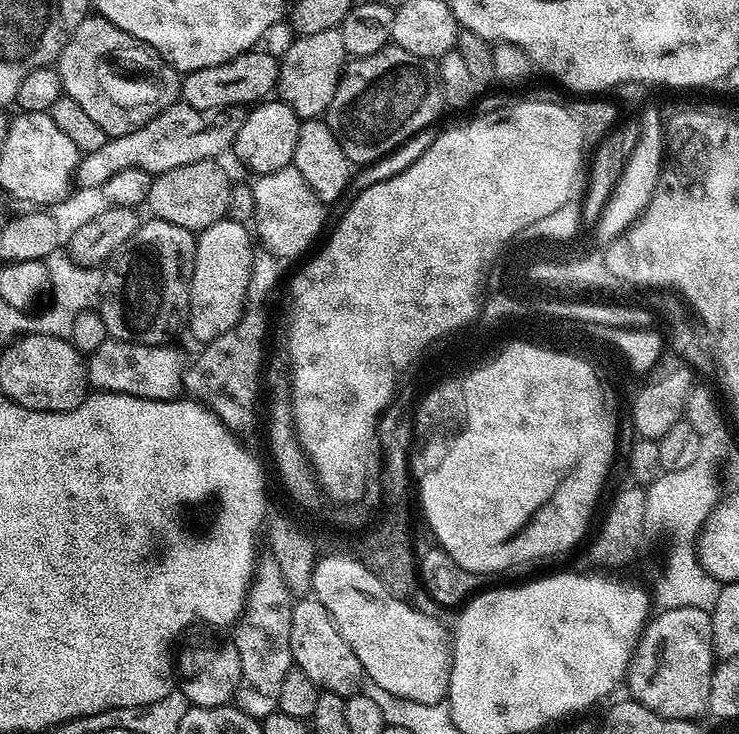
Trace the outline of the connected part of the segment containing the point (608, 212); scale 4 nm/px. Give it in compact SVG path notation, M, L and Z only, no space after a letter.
M645 105L641 109L642 132L638 136L637 145L634 146L633 152L629 154L621 177L618 178L617 185L614 186L613 192L610 194L608 201L605 203L605 208L595 224L594 233L601 240L599 241L601 245L611 245L611 240L619 241L631 224L647 213L650 200L648 194L657 185L660 174L664 170L664 165L662 165L662 154L666 152L664 121L662 122L659 110L652 105Z

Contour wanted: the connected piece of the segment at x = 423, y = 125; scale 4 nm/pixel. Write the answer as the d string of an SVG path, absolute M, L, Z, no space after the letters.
M389 46L378 50L378 54L357 56L345 63L344 73L340 75L338 90L334 90L334 99L330 102L326 119L330 130L334 130L334 138L338 138L338 146L346 150L346 158L350 158L353 165L365 166L395 151L416 132L433 127L440 111L445 111L445 108L437 65L401 48Z

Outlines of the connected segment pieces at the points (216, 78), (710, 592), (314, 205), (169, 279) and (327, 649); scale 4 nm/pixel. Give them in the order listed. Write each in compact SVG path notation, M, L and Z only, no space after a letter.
M260 51L243 52L230 58L230 62L183 73L180 81L180 100L194 106L194 110L205 112L222 108L255 106L265 98L271 97L276 90L280 62L275 55L272 57L270 53Z
M719 436L704 438L698 450L698 458L693 464L685 466L683 470L661 472L650 486L650 490L645 491L645 525L650 526L651 531L653 528L656 532L664 531L668 535L668 557L664 560L664 569L661 570L656 585L653 586L652 590L650 588L650 596L657 609L694 606L711 613L714 602L718 602L718 594L722 585L719 580L706 574L706 570L701 566L700 560L696 556L696 538L699 535L701 525L716 508L722 496L721 485L718 483L717 474L715 474L715 463L721 452L721 444L722 440Z
M289 166L265 176L256 176L252 193L254 214L251 223L256 224L254 236L271 256L284 262L295 256L303 257L303 252L315 242L316 235L325 231L326 205L314 194L314 190L310 190L310 186L306 186L306 178L302 178L296 168Z
M148 218L112 255L103 269L98 311L109 337L135 344L171 341L188 319L190 282L196 257L196 236L174 222Z
M300 598L292 605L290 650L293 665L301 668L321 692L333 692L347 698L357 695L366 683L364 667L362 662L358 662L358 654L350 650L350 642L342 638L326 606L322 606L322 602L315 598Z

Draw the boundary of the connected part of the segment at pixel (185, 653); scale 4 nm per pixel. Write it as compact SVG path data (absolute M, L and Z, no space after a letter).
M212 626L197 627L195 632L196 637L181 646L180 656L178 652L178 659L174 664L178 673L178 690L186 697L189 705L197 708L231 705L236 687L240 684L240 655L235 639L223 640L216 636L217 629Z

